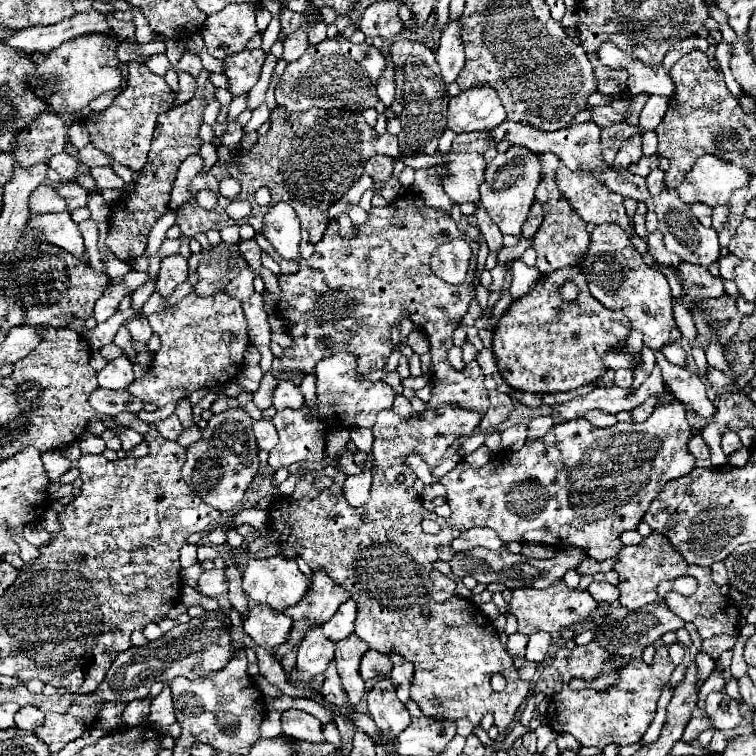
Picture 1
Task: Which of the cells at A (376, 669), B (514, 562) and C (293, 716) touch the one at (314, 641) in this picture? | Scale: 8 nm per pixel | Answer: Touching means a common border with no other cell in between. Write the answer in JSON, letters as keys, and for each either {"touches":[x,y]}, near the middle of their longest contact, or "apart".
{"A":"apart","B":"apart","C":"apart"}

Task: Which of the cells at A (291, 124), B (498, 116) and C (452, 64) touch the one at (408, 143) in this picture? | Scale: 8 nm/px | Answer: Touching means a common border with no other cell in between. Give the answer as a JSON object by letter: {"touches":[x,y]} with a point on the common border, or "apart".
{"A":{"touches":[398,145]},"B":{"touches":[446,112]},"C":{"touches":[439,67]}}

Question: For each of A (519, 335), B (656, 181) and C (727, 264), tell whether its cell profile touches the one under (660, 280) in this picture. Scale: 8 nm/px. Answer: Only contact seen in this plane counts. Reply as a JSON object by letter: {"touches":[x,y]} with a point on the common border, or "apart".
{"A":{"touches":[601,302]},"B":"apart","C":"apart"}

